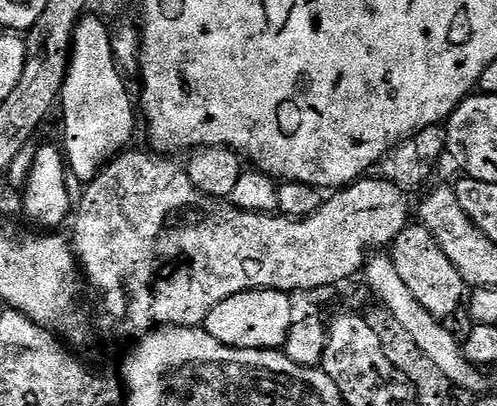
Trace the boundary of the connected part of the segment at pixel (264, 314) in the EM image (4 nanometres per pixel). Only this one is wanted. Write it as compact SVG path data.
M243 291L234 297L226 297L214 309L210 309L208 320L202 327L210 332L222 345L238 349L262 349L271 351L283 348L294 322L292 303L282 291Z

